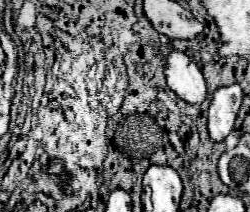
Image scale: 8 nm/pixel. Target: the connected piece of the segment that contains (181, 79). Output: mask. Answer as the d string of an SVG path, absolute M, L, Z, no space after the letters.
M171 50L165 56L163 74L169 90L189 104L201 104L207 98L207 88L199 66L183 52Z

